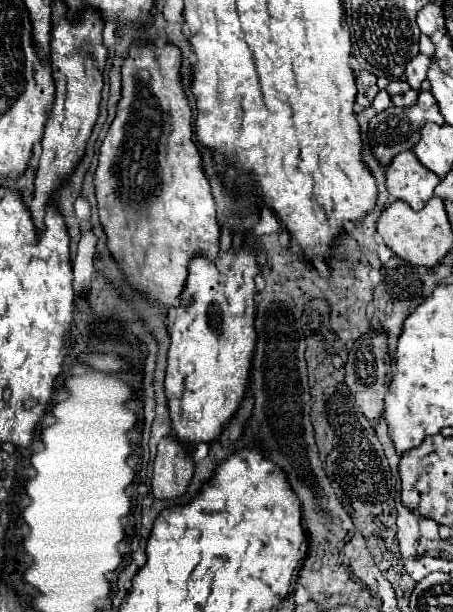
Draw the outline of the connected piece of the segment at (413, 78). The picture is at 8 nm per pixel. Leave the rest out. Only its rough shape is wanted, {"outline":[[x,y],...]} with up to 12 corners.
{"outline":[[418,53],[406,65],[406,81],[420,89],[426,79],[430,57]]}

